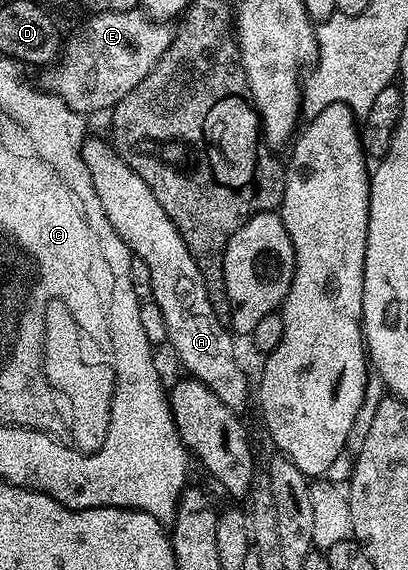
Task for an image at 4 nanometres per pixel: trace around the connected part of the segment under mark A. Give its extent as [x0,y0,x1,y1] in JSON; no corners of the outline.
[81,138,248,412]

